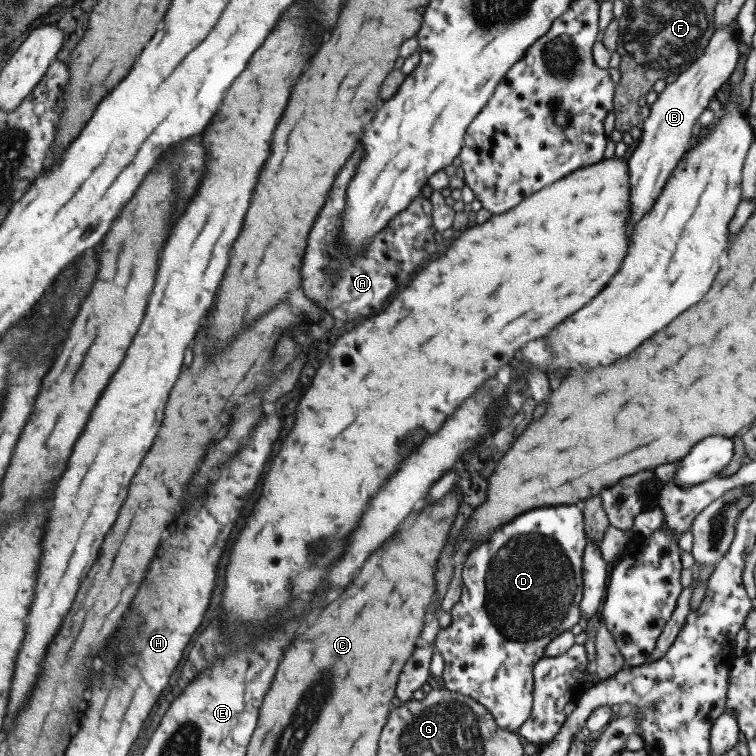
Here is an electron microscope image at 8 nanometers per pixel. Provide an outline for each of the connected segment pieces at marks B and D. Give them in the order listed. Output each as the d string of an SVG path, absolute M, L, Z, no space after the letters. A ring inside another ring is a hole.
M733 22L731 26L724 26L719 30L714 30L707 45L703 50L703 54L693 61L687 70L680 72L678 77L669 84L663 87L663 90L656 96L654 103L650 106L649 115L646 119L639 123L640 132L643 136L638 139L638 145L634 148L626 162L628 166L628 181L629 181L629 204L630 215L625 223L626 238L628 240L630 232L634 228L634 224L651 208L653 201L657 198L659 192L662 191L665 181L671 176L672 170L681 160L682 154L690 146L693 141L697 126L697 117L705 108L709 101L712 100L715 91L723 84L731 72L737 66L739 60L739 31L737 31L737 24Z
M551 506L551 508L537 508L535 514L529 510L527 514L519 514L519 518L513 518L513 522L507 522L499 530L487 538L487 542L473 548L463 564L461 570L461 582L459 600L451 607L450 623L447 627L438 630L434 648L439 656L443 658L443 670L440 679L443 688L452 693L462 694L478 702L494 718L494 723L503 730L515 732L523 721L530 715L532 707L532 666L543 657L545 646L559 636L562 632L570 631L571 627L580 619L579 601L582 597L582 552L586 545L586 534L584 531L583 513L580 506Z

